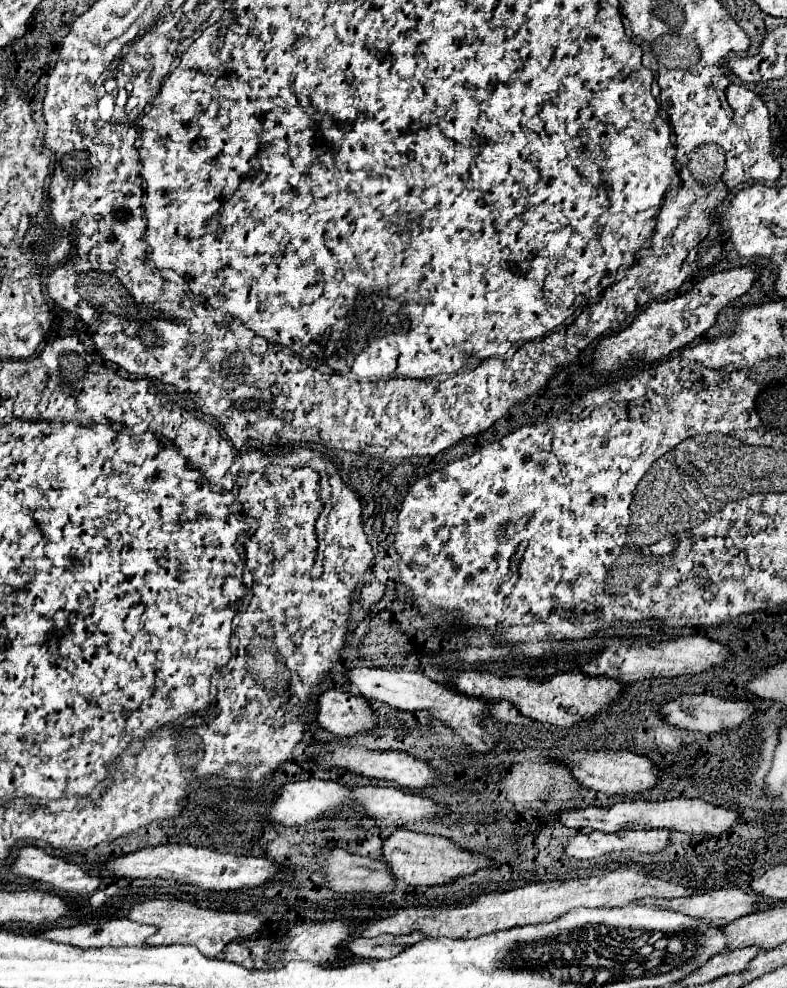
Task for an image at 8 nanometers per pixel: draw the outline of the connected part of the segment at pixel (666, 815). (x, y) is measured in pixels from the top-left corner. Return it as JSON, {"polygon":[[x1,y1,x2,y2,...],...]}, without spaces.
{"polygon":[[661,799,661,801,619,801,613,805,587,805,577,809,561,809,557,813,557,823,565,827,589,827,599,829,605,833,615,833,623,829,653,829,653,827,665,827,665,829,677,829,685,833,711,833,719,835,733,827,737,823,737,813,727,811,723,807,713,807,711,803,705,803,701,799]]}

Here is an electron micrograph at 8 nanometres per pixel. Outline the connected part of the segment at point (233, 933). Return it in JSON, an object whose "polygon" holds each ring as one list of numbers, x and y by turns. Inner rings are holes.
{"polygon":[[149,899,139,905,135,905,129,913,129,917,137,923,149,923,159,927,157,935,149,937,149,945,195,945,205,957,217,957,223,953,225,945,253,935,261,927,261,919,253,913,235,913,235,911,215,911,215,909,203,909,187,901,179,899]]}

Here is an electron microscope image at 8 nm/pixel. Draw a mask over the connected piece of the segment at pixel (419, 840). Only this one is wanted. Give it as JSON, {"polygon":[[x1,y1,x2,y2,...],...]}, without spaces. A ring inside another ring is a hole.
{"polygon":[[399,827,393,835,389,835,383,841,381,851,383,851,383,859,387,861,393,877,397,881,403,881,409,885,439,885,439,883,447,883,451,879,469,875,481,867,491,865,489,859,483,859,469,851,463,851,445,837,415,833,415,831,407,831,403,827]]}

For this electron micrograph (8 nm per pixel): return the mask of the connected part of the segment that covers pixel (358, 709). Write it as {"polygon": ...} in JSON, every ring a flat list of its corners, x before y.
{"polygon":[[341,689,323,691,317,697,315,719,323,729,337,733,341,737,355,735,375,725,369,703,363,697]]}

